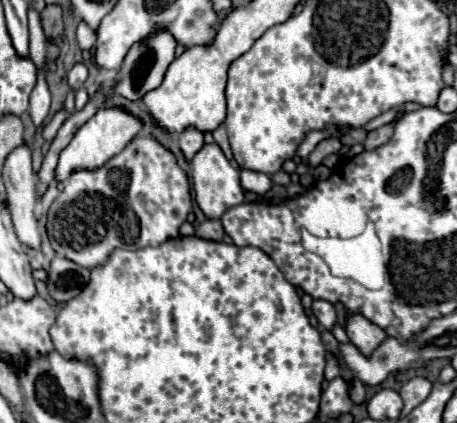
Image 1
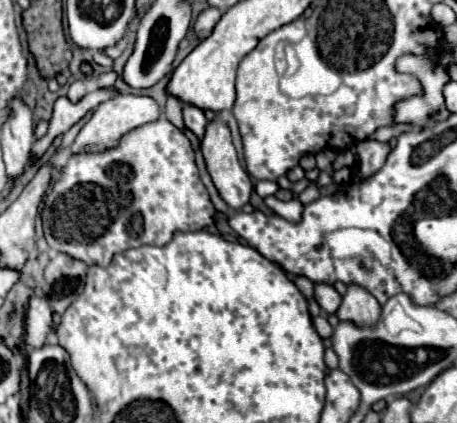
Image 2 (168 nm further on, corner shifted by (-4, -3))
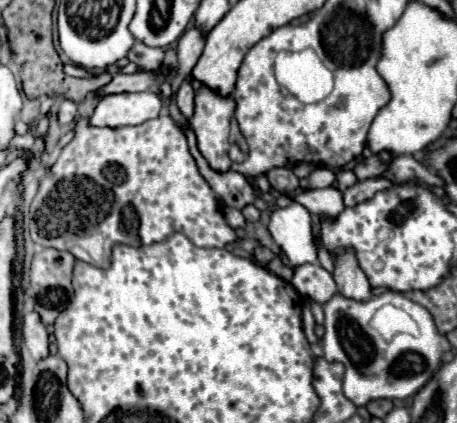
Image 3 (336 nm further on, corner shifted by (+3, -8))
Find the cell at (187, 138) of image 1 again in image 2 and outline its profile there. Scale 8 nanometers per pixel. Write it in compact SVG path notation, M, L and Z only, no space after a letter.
M183 107L183 121L185 121L185 127L189 131L193 131L197 135L197 139L201 141L205 135L205 127L207 127L205 113L199 111L197 107Z

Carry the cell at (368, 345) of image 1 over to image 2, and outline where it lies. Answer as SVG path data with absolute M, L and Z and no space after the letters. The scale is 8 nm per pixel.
M349 285L347 293L343 297L343 303L335 315L341 321L355 323L357 327L375 329L381 319L381 307L371 293L363 291L363 287Z

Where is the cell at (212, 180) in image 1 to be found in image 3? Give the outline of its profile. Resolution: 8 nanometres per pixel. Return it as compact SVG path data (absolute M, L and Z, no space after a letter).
M200 86L194 98L192 130L198 138L198 148L214 170L230 170L228 134L230 118L234 116L236 102L232 96L222 96L208 86Z

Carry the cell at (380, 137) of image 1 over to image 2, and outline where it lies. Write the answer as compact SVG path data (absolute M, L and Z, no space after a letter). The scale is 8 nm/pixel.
M361 141L357 143L357 155L359 155L359 175L371 175L371 171L379 171L383 167L387 155L389 155L389 143L381 141Z

